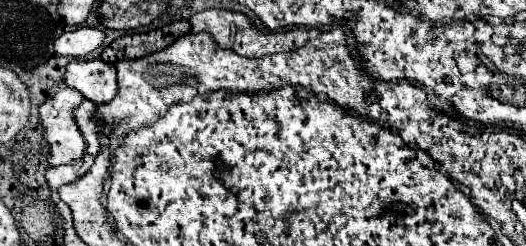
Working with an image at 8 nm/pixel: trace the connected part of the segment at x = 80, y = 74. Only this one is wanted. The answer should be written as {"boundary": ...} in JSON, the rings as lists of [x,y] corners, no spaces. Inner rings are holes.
{"boundary":[[[101,58],[85,62],[73,60],[65,72],[65,84],[79,90],[85,98],[105,104],[117,96],[117,70]]]}

